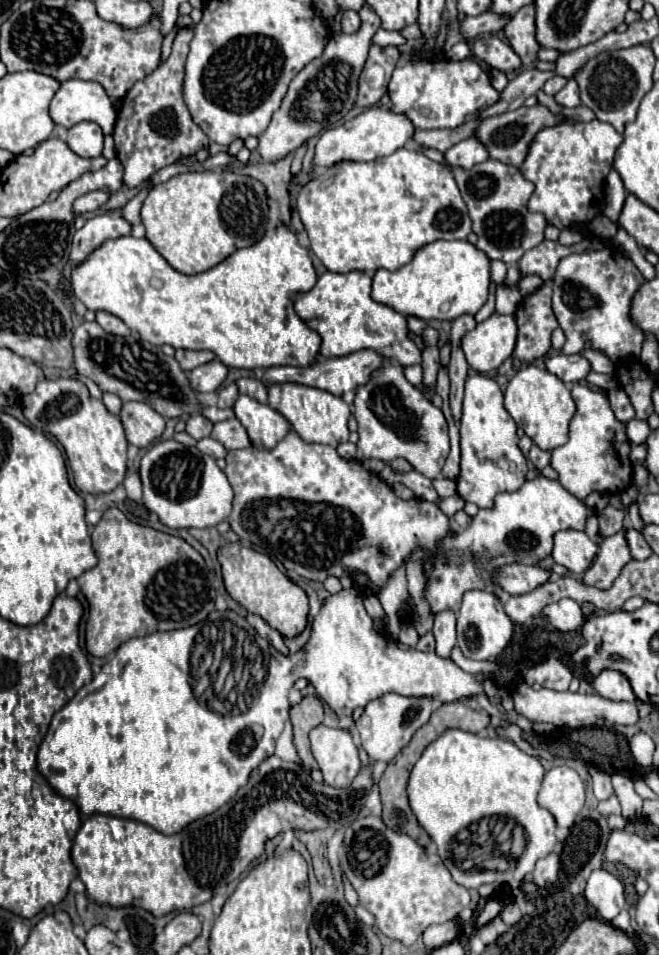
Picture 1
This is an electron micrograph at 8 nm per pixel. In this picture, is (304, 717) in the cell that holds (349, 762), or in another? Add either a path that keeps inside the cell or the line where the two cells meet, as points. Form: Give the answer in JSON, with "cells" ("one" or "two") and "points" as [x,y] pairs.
{"cells":"two","points":[[318,769],[317,760],[315,759],[313,752],[311,751],[309,735],[315,727],[318,727],[319,725],[323,724]]}

